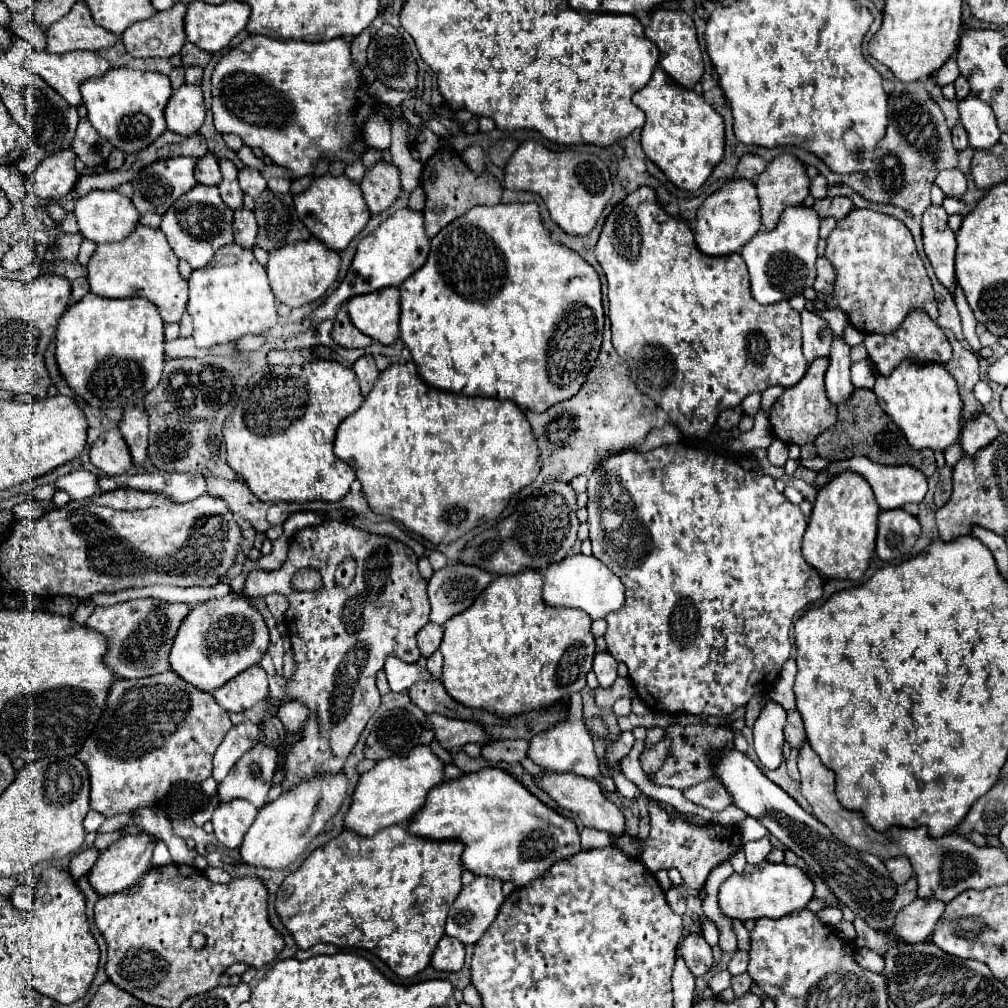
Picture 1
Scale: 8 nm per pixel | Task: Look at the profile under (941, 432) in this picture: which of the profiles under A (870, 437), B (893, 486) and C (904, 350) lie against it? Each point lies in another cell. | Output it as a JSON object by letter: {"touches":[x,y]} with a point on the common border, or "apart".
{"A":{"touches":[897,425]},"B":"apart","C":{"touches":[911,362]}}

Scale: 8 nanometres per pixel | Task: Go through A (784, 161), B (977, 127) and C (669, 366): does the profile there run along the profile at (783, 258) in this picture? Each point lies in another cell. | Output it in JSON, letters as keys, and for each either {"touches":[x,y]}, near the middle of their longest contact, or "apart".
{"A":{"touches":[779,218]},"B":"apart","C":{"touches":[750,286]}}

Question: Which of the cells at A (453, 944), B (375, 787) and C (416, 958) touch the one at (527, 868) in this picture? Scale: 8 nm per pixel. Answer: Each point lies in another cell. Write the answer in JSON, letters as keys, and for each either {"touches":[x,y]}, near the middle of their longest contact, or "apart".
{"A":"apart","B":{"touches":[425,801]},"C":{"touches":[440,840]}}

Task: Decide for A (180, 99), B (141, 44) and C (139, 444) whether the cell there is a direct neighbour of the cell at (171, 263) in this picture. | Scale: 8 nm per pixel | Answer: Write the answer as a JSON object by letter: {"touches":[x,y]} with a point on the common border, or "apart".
{"A":"apart","B":"apart","C":"apart"}

